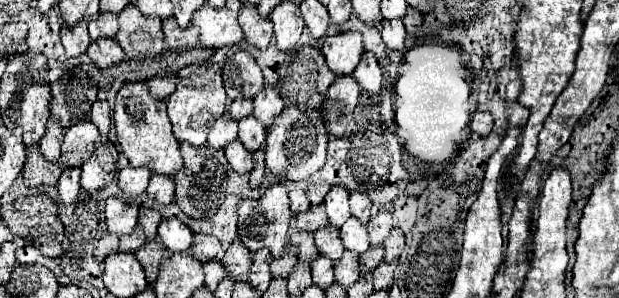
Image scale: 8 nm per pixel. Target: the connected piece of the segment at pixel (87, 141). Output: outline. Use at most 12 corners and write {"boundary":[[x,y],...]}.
{"boundary":[[88,119],[68,127],[62,167],[80,167],[94,151],[98,129]]}

